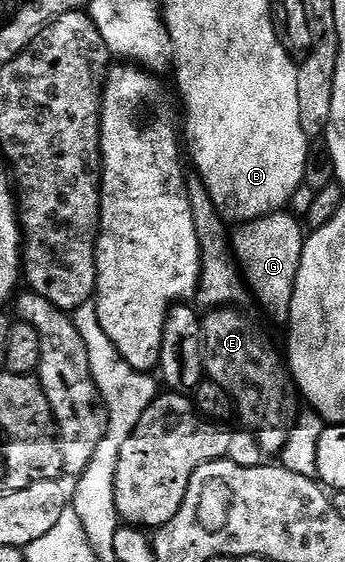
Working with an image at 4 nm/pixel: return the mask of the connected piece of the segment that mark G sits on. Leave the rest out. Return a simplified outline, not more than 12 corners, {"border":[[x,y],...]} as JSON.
{"border":[[285,211],[243,223],[234,258],[252,296],[289,321],[304,228]]}

